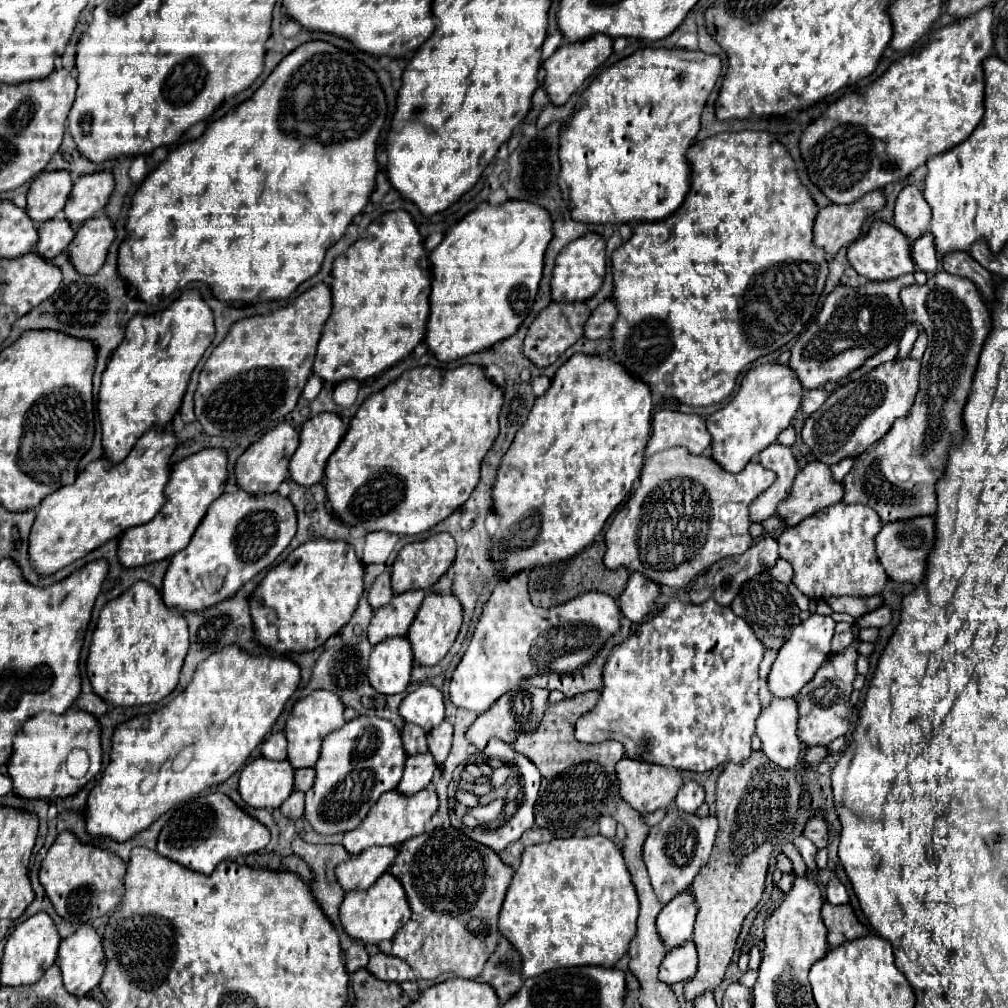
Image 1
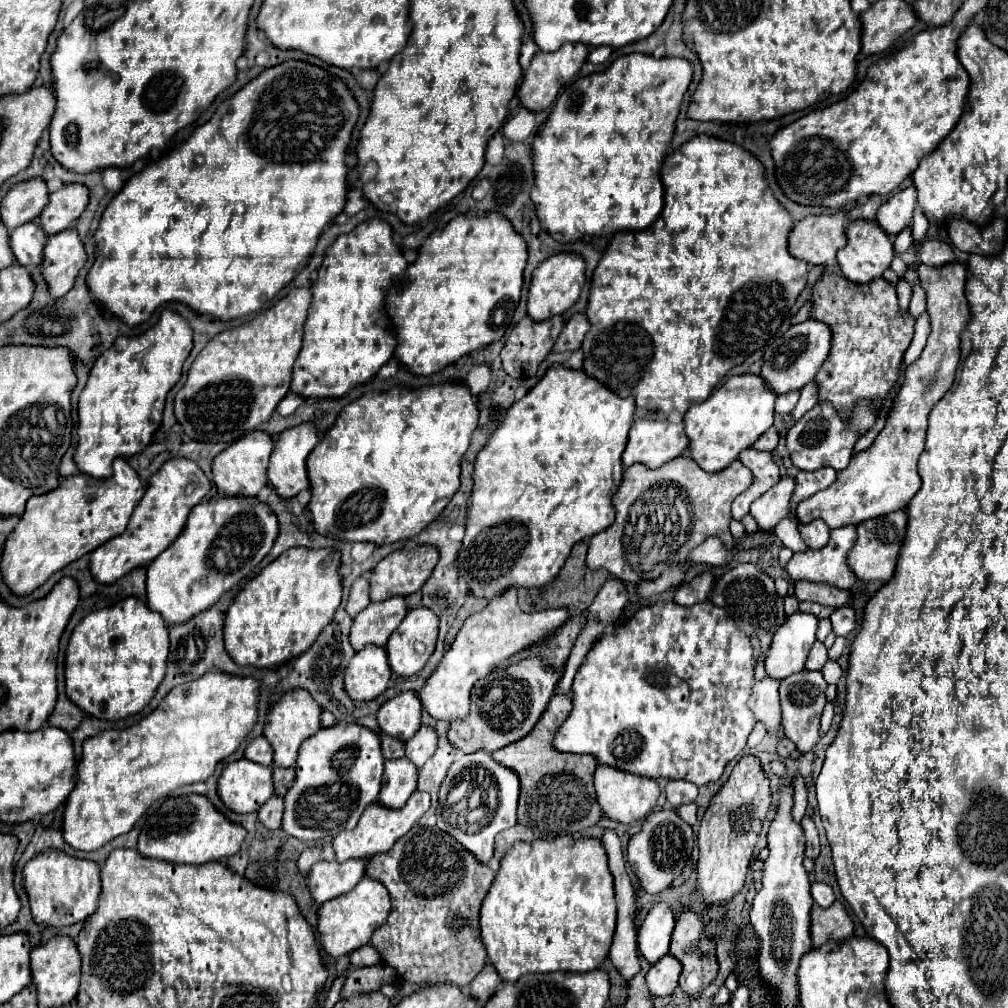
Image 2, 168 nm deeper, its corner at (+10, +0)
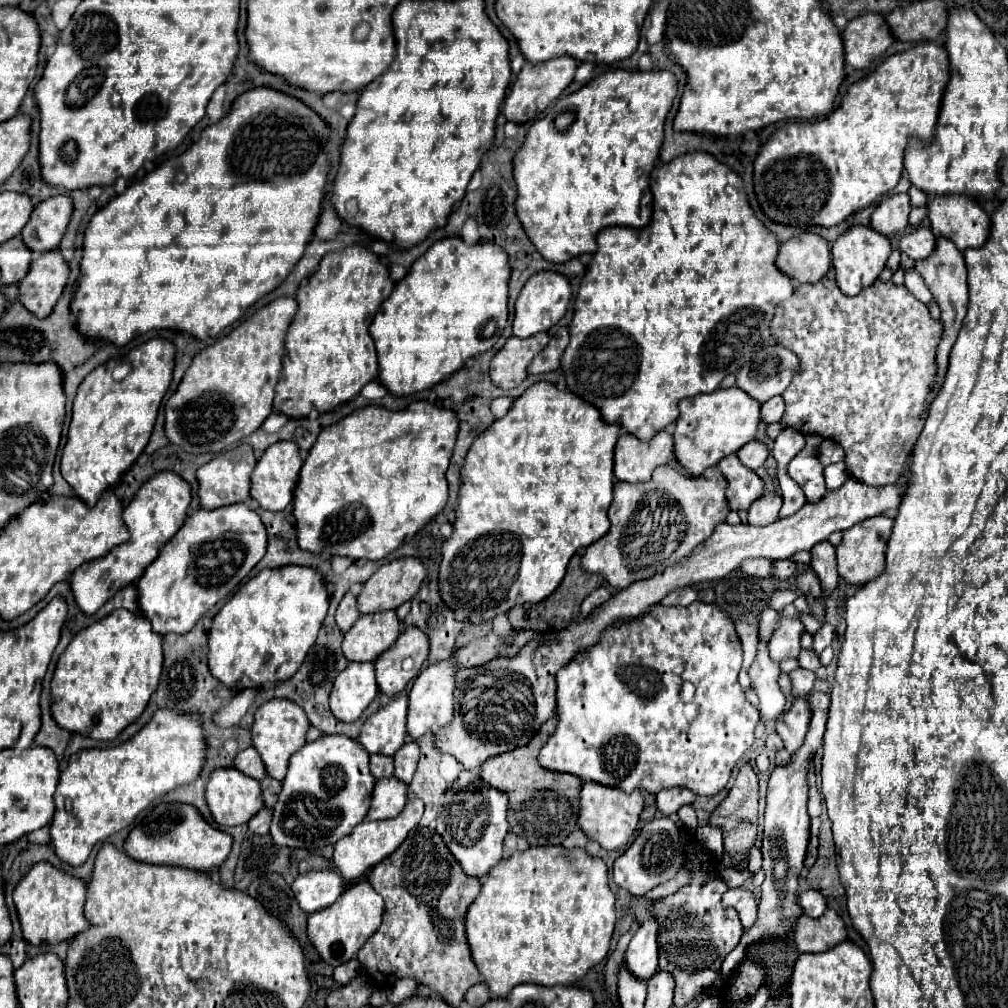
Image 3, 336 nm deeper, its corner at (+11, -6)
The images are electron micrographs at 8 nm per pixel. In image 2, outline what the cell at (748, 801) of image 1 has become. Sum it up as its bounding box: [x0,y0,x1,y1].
[697,756,771,906]

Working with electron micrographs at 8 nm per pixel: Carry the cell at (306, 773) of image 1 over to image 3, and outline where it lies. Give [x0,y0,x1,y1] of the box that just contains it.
[262,776,282,808]

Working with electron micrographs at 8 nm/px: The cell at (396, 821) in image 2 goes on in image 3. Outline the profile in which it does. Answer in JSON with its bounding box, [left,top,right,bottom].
[332,798,424,882]

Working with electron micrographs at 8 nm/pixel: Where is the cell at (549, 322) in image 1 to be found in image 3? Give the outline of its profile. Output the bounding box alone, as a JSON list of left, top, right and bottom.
[490,332,550,390]

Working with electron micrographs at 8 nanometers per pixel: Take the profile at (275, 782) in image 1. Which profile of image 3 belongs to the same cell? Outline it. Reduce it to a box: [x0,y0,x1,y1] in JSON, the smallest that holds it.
[206,768,264,826]

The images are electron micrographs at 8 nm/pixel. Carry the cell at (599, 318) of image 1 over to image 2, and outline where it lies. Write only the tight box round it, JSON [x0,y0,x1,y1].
[553,314,589,352]

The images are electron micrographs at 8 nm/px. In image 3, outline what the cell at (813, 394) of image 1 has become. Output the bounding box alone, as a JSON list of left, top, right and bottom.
[762,396,784,424]

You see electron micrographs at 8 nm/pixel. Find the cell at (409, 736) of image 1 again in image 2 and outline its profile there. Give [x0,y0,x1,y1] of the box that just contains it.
[381,736,405,760]

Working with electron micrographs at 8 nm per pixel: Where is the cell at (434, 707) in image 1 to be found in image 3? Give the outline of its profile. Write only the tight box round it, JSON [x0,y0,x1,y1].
[358,696,408,756]

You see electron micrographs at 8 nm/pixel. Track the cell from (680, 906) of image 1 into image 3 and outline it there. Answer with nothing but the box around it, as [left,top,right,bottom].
[624,922,658,980]

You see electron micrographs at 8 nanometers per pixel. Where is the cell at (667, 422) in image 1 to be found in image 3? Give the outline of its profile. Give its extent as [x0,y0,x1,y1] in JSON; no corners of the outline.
[614,430,674,482]

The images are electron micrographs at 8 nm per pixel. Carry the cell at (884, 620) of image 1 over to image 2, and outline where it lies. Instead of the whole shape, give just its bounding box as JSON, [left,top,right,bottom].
[829,608,855,636]

